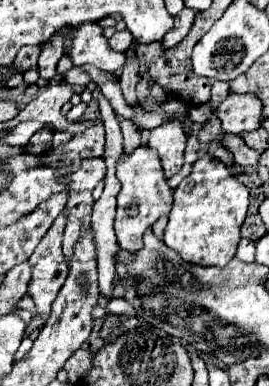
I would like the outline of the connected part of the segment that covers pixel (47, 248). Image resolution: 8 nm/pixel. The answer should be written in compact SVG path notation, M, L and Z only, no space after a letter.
M62 212L28 260L32 268L32 278L28 282L28 296L36 304L36 314L32 318L50 316L56 292L60 290L60 284L64 284L68 276L68 264L64 262L62 254L64 226L66 226L66 216Z

